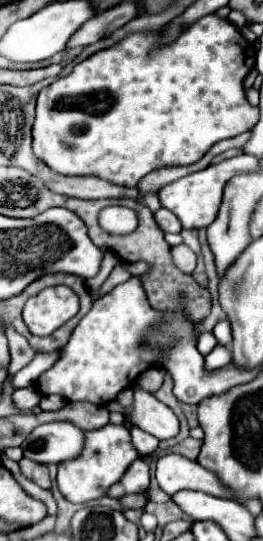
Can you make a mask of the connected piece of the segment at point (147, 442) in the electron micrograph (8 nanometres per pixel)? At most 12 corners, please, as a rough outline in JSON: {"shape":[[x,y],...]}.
{"shape":[[134,428],[132,442],[142,456],[158,450],[160,440]]}

